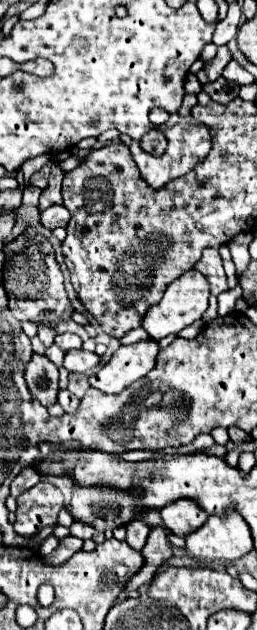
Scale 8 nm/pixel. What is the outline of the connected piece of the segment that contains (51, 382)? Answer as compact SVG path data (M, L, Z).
M31 355L31 359L25 363L25 381L31 395L37 397L43 407L57 403L59 367L47 355Z

